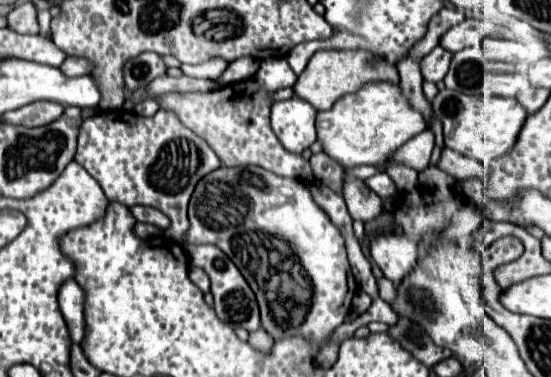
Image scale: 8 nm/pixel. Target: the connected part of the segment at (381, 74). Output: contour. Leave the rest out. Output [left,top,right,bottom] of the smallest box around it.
[293,51,399,111]

